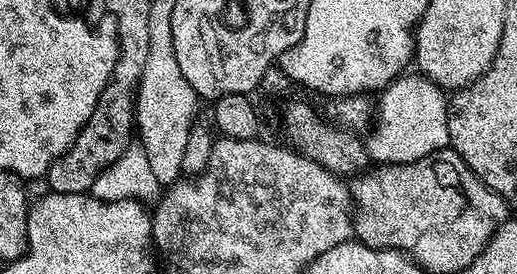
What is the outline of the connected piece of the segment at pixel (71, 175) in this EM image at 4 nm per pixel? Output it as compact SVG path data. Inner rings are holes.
M126 59L119 60L118 68L114 70L114 75L104 87L104 91L98 100L96 111L92 113L92 119L88 119L86 126L80 131L80 135L76 135L76 139L71 143L70 150L62 157L57 157L50 165L50 170L46 172L44 178L45 184L50 184L49 188L55 193L90 193L94 188L96 179L100 175L100 171L104 171L112 163L116 163L116 159L120 159L120 155L124 155L124 151L130 144L136 133L136 118L134 115L134 102L138 92L138 78L140 69L137 64Z

